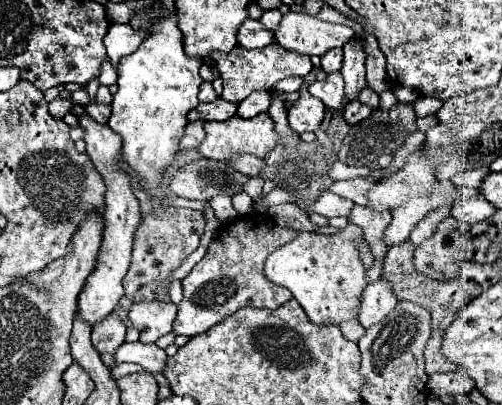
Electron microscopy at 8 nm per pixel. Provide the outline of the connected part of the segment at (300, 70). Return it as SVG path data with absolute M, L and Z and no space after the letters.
M276 42L268 46L268 56L264 50L246 50L240 46L234 46L228 54L214 54L214 66L220 72L220 78L224 80L224 92L222 98L228 102L242 102L248 98L254 90L270 90L274 82L288 78L288 76L306 76L312 70L310 56L302 56L296 52L290 52Z

